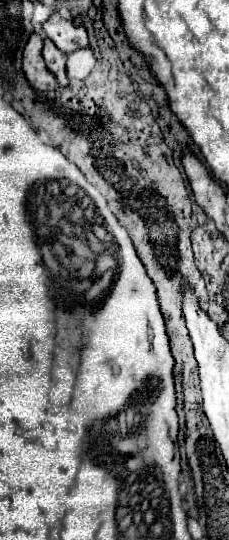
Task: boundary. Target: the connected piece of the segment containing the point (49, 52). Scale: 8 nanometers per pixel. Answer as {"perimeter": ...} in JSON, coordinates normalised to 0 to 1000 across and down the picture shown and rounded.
{"perimeter":[[[197,70],[197,81],[188,81],[188,111],[205,119],[205,126],[240,137],[258,159],[293,159],[301,148],[293,148],[293,133],[284,133],[284,115],[293,115],[293,100],[266,96],[214,70]]]}

